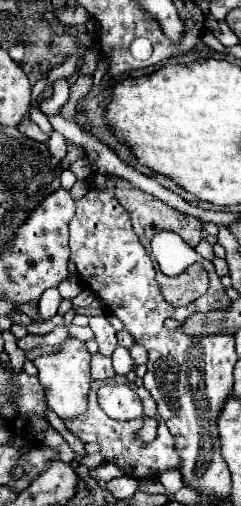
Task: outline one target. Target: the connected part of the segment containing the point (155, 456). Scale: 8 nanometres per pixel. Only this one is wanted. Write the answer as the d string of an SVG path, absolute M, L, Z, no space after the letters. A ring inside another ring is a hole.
M92 380L90 384L90 390L88 394L87 410L83 414L79 414L79 418L69 418L65 420L65 426L75 434L79 436L83 442L97 442L101 446L101 456L105 462L111 462L111 464L117 464L123 472L134 476L134 470L137 466L141 466L141 479L146 479L151 476L151 472L155 474L163 474L167 470L175 470L179 468L179 454L175 450L175 438L171 436L171 432L167 430L165 422L159 420L159 428L157 428L157 440L147 444L147 446L141 446L133 440L133 434L135 430L139 428L139 424L135 420L129 420L129 422L115 422L107 416L97 416L99 410L99 404L97 400L97 390L101 382L98 380Z

